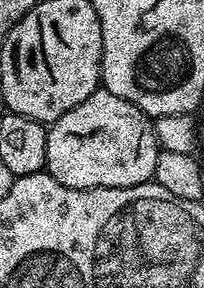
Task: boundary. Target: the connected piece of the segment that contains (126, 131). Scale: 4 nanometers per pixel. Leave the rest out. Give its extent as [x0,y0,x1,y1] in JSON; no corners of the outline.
[45,87,160,189]

